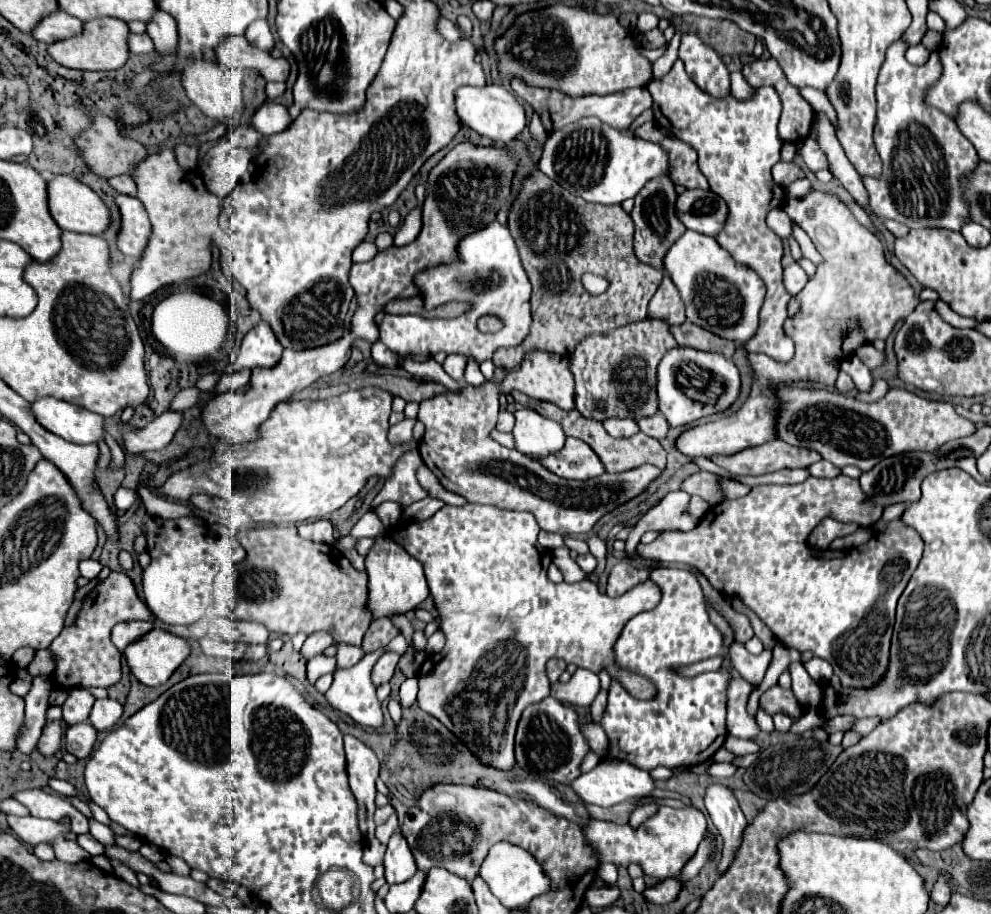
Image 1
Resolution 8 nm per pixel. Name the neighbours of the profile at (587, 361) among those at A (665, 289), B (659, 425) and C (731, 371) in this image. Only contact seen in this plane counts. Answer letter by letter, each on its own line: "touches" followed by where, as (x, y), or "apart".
A: touches (660, 319)
B: touches (648, 416)
C: touches (656, 376)

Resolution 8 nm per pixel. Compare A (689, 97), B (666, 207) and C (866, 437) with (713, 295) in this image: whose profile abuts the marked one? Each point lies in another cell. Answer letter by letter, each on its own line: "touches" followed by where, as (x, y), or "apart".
A: touches (756, 273)
B: touches (668, 250)
C: apart

